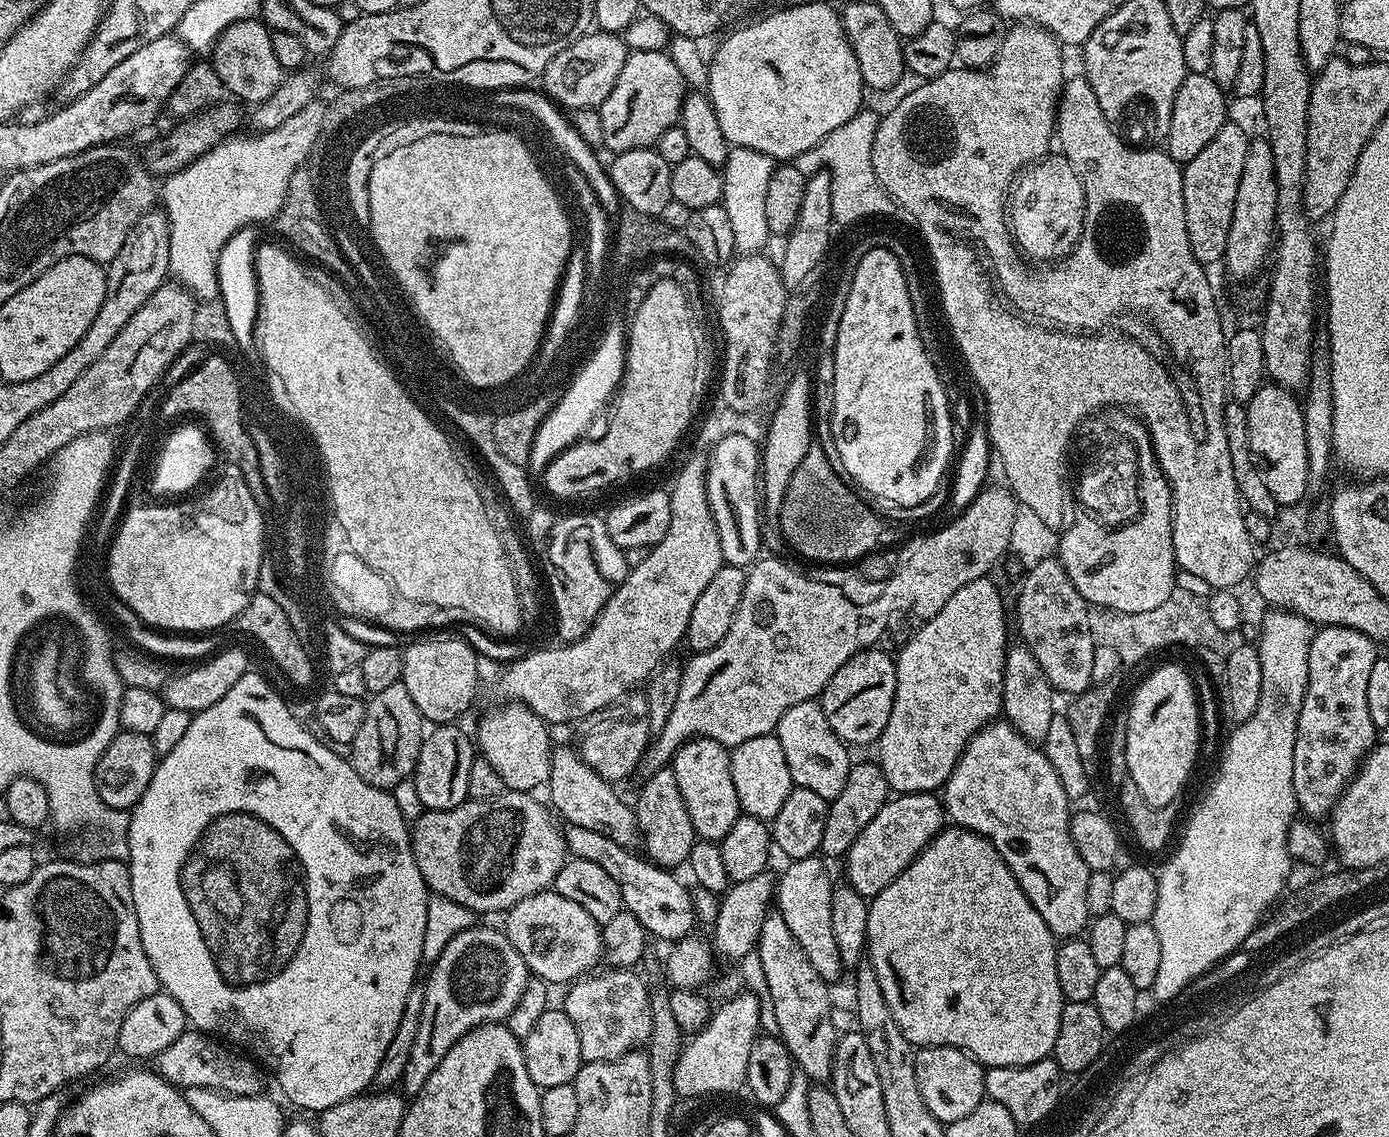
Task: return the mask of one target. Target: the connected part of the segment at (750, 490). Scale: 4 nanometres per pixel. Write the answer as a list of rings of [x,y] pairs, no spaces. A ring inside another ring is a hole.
[[[743,434],[722,438],[710,467],[710,476],[706,477],[706,494],[714,526],[718,526],[724,563],[735,568],[747,569],[756,563],[762,552],[762,496],[758,491],[761,455],[757,441]]]

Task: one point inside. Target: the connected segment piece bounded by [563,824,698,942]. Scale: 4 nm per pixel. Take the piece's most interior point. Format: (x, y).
(664, 905)

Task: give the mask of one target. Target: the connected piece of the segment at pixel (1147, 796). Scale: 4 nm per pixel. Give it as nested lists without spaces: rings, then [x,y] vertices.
[[[1176,664],[1154,669],[1137,686],[1126,713],[1127,779],[1138,786],[1139,793],[1150,806],[1175,805],[1176,795],[1183,790],[1200,752],[1200,704],[1187,670]]]

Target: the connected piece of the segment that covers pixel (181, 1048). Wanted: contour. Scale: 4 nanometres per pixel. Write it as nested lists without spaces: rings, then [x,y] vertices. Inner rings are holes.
[[[186,1030],[166,1046],[166,1050],[154,1057],[154,1070],[181,1090],[209,1088],[228,1096],[259,1096],[265,1091],[265,1069],[251,1055],[241,1054],[235,1047],[199,1030]]]

